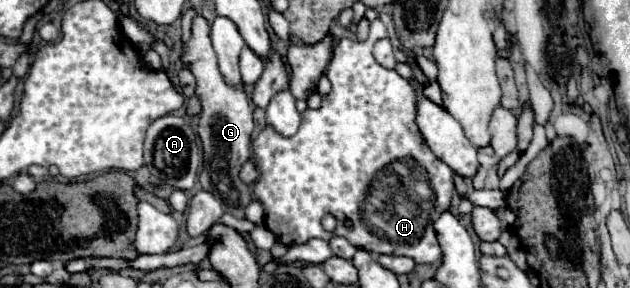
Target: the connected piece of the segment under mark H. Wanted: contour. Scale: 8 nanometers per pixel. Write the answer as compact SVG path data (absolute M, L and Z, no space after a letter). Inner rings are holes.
M375 19L365 41L341 39L333 49L333 57L327 67L331 91L323 97L321 107L305 109L301 114L301 127L291 137L279 135L269 125L259 133L253 141L253 161L261 175L253 185L253 193L265 209L265 227L285 247L307 243L313 237L329 241L333 235L341 235L351 241L351 245L367 249L369 253L405 255L415 263L435 263L443 253L437 243L433 223L439 219L439 213L445 213L451 207L453 171L437 159L431 149L427 151L427 143L415 123L417 93L411 83L373 59L371 47L383 37L387 37L387 29L381 19ZM419 181L429 183L433 195L417 195L415 185ZM327 213L337 219L337 229L333 233L321 227L321 217ZM345 219L353 223L351 229L345 227Z

